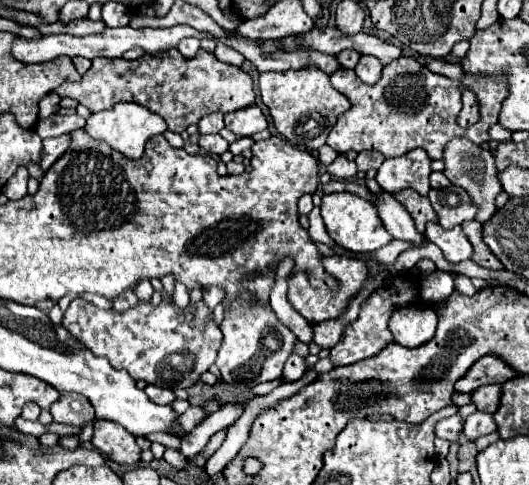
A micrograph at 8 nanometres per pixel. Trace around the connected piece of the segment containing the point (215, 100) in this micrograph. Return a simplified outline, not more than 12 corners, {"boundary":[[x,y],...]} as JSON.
{"boundary":[[95,58],[59,96],[137,102],[171,132],[255,104],[253,80],[195,58]]}

